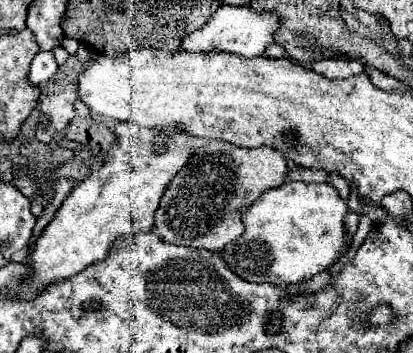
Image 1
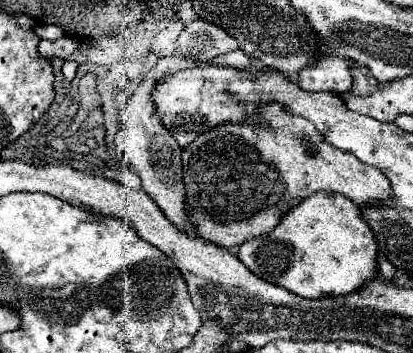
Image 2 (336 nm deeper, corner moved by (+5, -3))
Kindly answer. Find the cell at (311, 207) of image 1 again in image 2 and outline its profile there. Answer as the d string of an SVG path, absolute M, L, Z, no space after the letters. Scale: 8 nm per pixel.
M315 192L313 196L303 198L281 218L281 222L271 232L243 242L237 258L259 278L271 284L279 284L289 292L305 298L351 294L355 288L359 288L359 284L363 284L363 280L371 280L371 276L377 274L377 244L371 228L361 218L357 204L333 192Z

